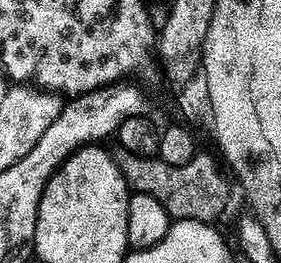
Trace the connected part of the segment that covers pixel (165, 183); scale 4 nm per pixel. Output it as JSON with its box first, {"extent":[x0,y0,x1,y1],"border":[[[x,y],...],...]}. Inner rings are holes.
{"extent":[114,147,229,224],"border":[[[117,147],[114,155],[118,170],[122,170],[122,178],[126,178],[129,189],[150,194],[150,198],[162,202],[172,220],[197,220],[212,224],[228,208],[229,177],[226,174],[224,177],[220,170],[221,163],[207,156],[204,150],[197,151],[186,166],[170,166],[158,158],[130,154],[130,150],[122,147]]]}

